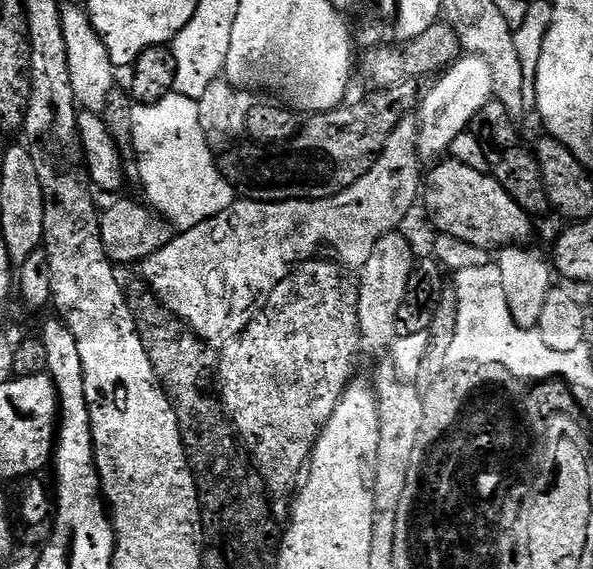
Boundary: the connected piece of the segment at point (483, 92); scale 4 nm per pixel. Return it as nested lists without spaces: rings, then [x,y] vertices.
[[[467,54],[456,60],[435,82],[436,84],[428,90],[427,97],[423,100],[419,155],[424,161],[431,159],[434,161],[442,157],[450,149],[453,138],[457,138],[457,134],[468,131],[478,121],[479,111],[493,99],[497,92],[493,66],[478,54]]]

